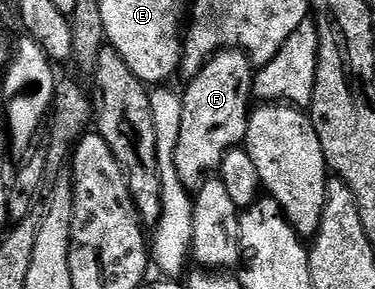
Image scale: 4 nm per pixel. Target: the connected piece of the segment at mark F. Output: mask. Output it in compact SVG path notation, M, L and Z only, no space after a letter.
M230 49L212 55L203 65L201 72L188 80L189 88L181 95L183 122L179 125L179 145L175 145L175 173L179 173L179 181L183 181L185 187L190 189L200 187L220 168L225 154L244 144L251 104L255 99L254 74L255 64L248 54L240 49Z

